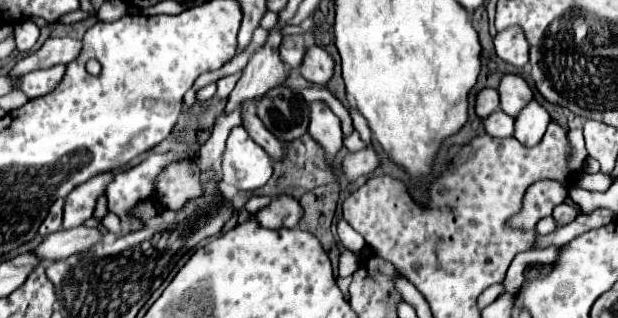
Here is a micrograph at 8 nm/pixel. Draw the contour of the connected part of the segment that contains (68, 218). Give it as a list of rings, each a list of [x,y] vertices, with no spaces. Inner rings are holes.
[[[102,173],[90,181],[78,185],[64,203],[64,229],[80,227],[86,219],[94,215],[94,205],[98,195],[104,193],[106,185],[112,181],[112,173]]]

